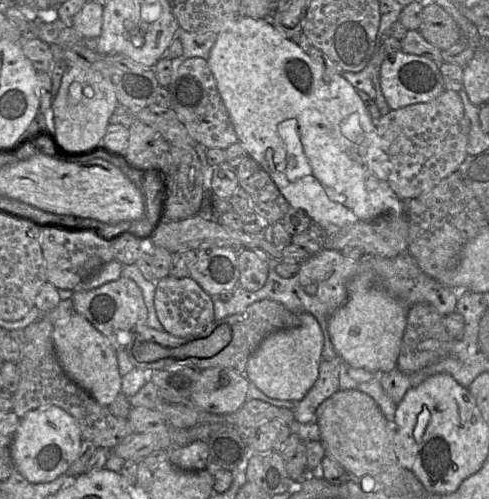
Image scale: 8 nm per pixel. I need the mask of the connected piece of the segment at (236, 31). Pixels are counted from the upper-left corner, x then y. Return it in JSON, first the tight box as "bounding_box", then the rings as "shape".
{"bounding_box":[207,16,470,225],"shape":[[[239,16],[231,27],[217,35],[217,40],[210,51],[207,62],[238,142],[248,155],[269,174],[290,207],[302,209],[312,221],[346,225],[356,221],[372,220],[385,213],[406,212],[407,214],[406,202],[408,200],[432,189],[442,179],[457,171],[468,156],[466,148],[470,122],[466,117],[461,97],[457,91],[445,89],[433,100],[407,105],[395,110],[391,109],[387,114],[381,115],[378,120],[374,121],[358,96],[356,88],[340,74],[329,75],[326,73],[322,65],[312,60],[305,51],[294,44],[291,39],[285,38],[271,22],[265,19]]]}

